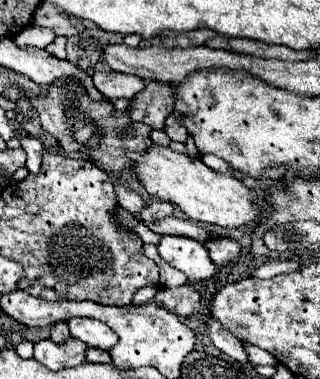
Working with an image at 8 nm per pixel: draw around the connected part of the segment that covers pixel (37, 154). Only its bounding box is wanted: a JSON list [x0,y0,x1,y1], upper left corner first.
[18,133,44,173]

